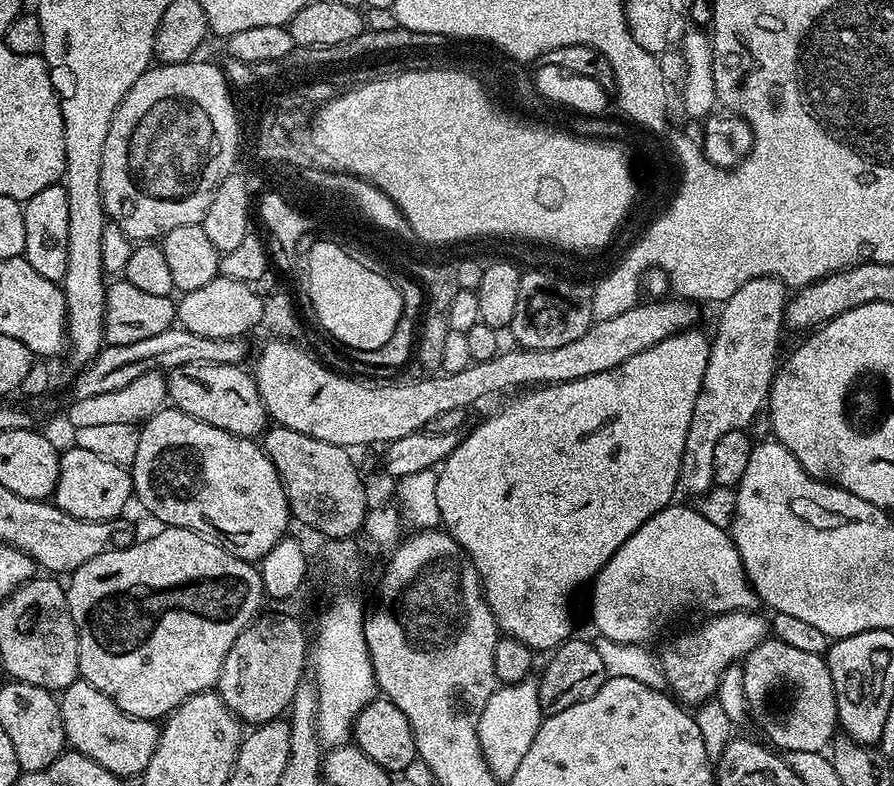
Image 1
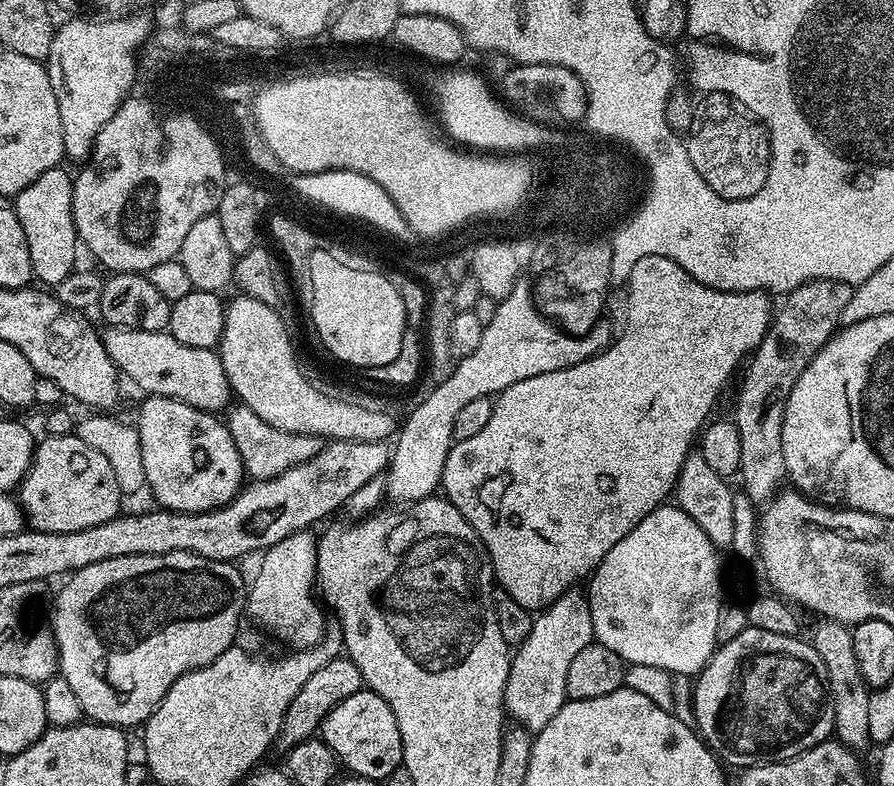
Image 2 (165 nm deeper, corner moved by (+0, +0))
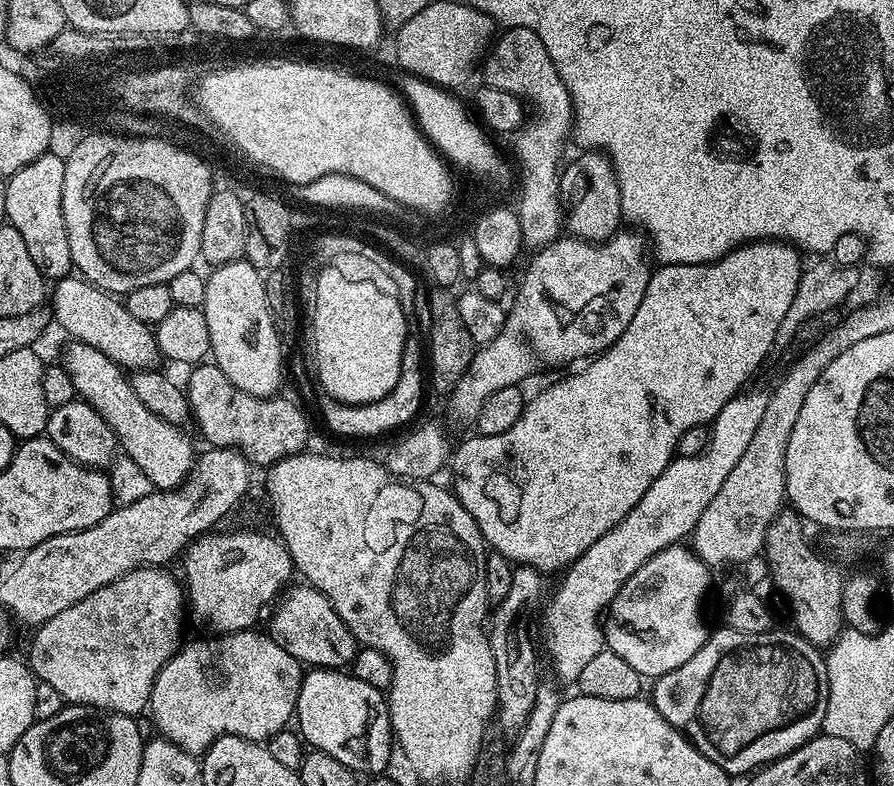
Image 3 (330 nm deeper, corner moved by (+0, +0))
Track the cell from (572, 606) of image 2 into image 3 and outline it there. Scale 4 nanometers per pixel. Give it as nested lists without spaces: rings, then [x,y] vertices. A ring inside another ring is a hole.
[[[741,391],[740,395],[726,402],[726,406],[722,406],[722,410],[710,425],[708,445],[702,454],[677,455],[673,458],[666,466],[666,470],[662,470],[662,474],[654,478],[650,490],[642,494],[638,506],[634,506],[634,510],[630,510],[630,514],[626,514],[626,518],[622,518],[622,522],[618,522],[614,530],[602,534],[602,538],[598,538],[598,542],[594,542],[594,546],[590,546],[590,550],[583,552],[573,564],[569,564],[563,575],[559,577],[560,585],[557,586],[552,604],[548,608],[548,652],[552,655],[552,668],[556,671],[557,681],[575,682],[582,674],[582,666],[587,666],[593,660],[594,654],[605,651],[602,617],[620,587],[626,582],[626,578],[630,578],[630,574],[634,574],[634,570],[638,570],[642,562],[654,558],[654,554],[670,547],[671,544],[681,543],[685,538],[691,537],[698,518],[702,518],[702,510],[706,510],[714,494],[722,490],[722,482],[726,482],[726,474],[730,474],[730,470],[738,466],[738,458],[746,454],[746,446],[750,446],[750,438],[754,438],[754,430],[758,430],[758,422],[762,422],[762,414],[766,414],[769,398],[767,391],[748,391]]]

